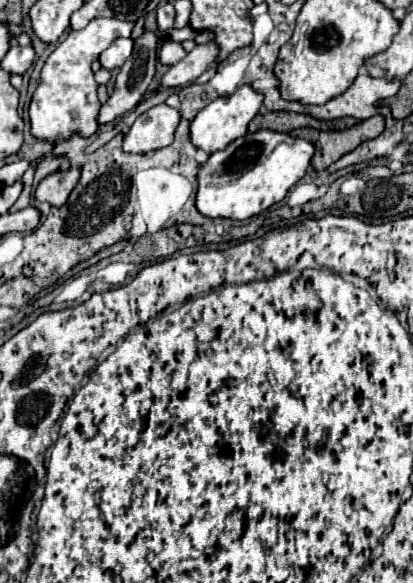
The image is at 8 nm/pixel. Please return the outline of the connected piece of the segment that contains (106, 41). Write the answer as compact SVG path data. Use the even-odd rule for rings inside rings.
M95 19L81 31L71 31L65 41L57 45L57 49L49 55L41 71L41 83L33 93L29 117L31 117L31 133L39 141L57 143L59 139L69 139L73 135L91 137L99 131L99 109L101 103L97 99L97 81L93 79L91 63L119 37L129 37L135 23L119 21L119 19Z

